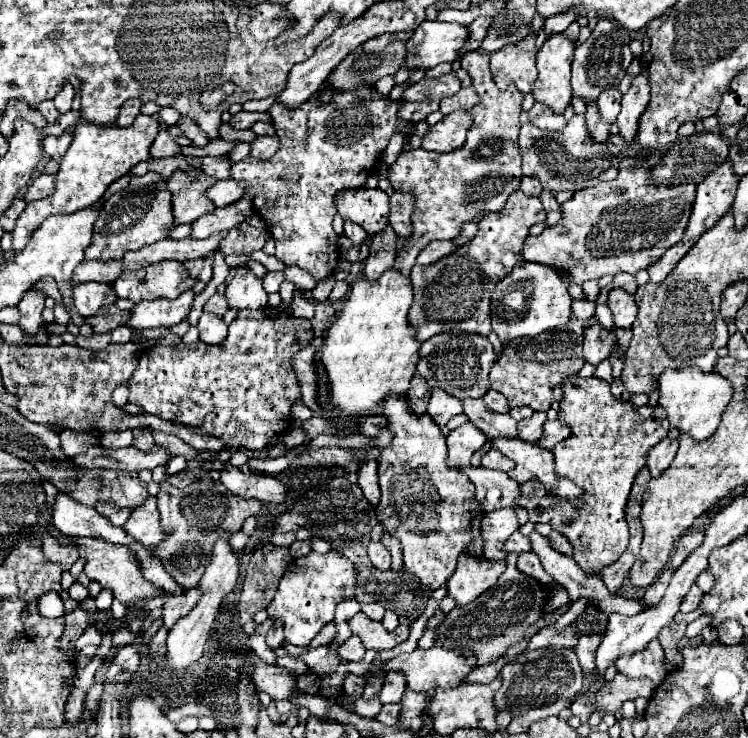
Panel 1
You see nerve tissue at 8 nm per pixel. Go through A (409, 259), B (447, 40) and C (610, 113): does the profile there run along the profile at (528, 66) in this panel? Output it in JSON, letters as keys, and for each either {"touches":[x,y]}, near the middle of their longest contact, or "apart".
{"A":{"touches":[495,82]},"B":"apart","C":"apart"}

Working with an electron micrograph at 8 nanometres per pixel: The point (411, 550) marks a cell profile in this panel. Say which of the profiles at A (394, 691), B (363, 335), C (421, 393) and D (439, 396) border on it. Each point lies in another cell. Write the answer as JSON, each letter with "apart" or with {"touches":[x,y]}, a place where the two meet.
{"A":"apart","B":{"touches":[386,398]},"C":{"touches":[412,407]},"D":{"touches":[433,419]}}

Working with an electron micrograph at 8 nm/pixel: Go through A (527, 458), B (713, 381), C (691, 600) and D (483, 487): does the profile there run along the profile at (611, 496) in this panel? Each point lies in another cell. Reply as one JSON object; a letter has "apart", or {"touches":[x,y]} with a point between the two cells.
{"A":{"touches":[559,477]},"B":{"touches":[666,414]},"C":"apart","D":{"touches":[518,494]}}

